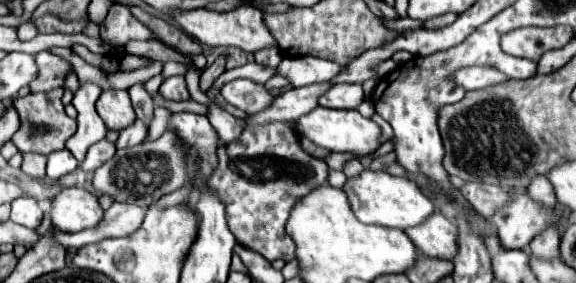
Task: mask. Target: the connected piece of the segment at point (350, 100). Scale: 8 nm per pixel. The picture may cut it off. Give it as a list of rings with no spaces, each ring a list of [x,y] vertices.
[[[334,84],[326,94],[318,98],[320,106],[352,110],[364,100],[364,90],[360,84]]]

